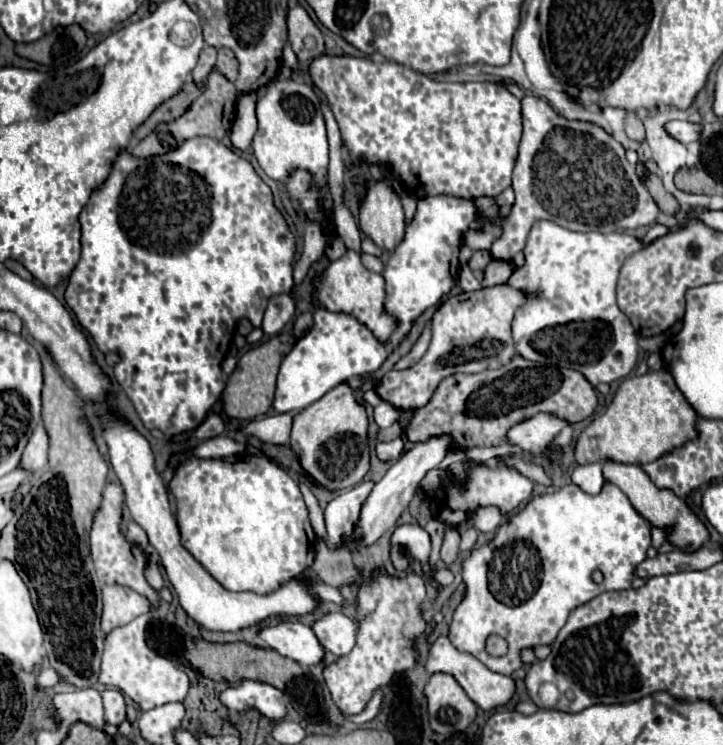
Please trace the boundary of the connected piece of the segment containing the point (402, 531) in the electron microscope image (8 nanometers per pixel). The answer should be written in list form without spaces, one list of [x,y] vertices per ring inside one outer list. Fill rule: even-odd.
[[[402,524],[392,532],[392,544],[406,548],[408,556],[420,562],[430,558],[430,534],[418,524]]]

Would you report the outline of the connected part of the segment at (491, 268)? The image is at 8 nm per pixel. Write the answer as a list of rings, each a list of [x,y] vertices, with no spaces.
[[[492,258],[490,264],[484,268],[484,280],[482,286],[494,286],[494,284],[502,284],[510,278],[510,274],[514,272],[514,262],[510,260],[496,260]]]

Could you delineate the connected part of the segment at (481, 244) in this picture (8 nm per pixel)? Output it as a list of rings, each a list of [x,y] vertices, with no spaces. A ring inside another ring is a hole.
[[[488,224],[482,232],[478,230],[466,230],[464,232],[464,244],[472,250],[490,250],[492,240],[500,236],[500,226],[498,224]]]

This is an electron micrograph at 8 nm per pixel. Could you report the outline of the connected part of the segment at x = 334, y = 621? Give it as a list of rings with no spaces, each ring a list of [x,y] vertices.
[[[328,612],[310,626],[322,648],[334,656],[348,654],[356,644],[356,624],[342,612]]]

